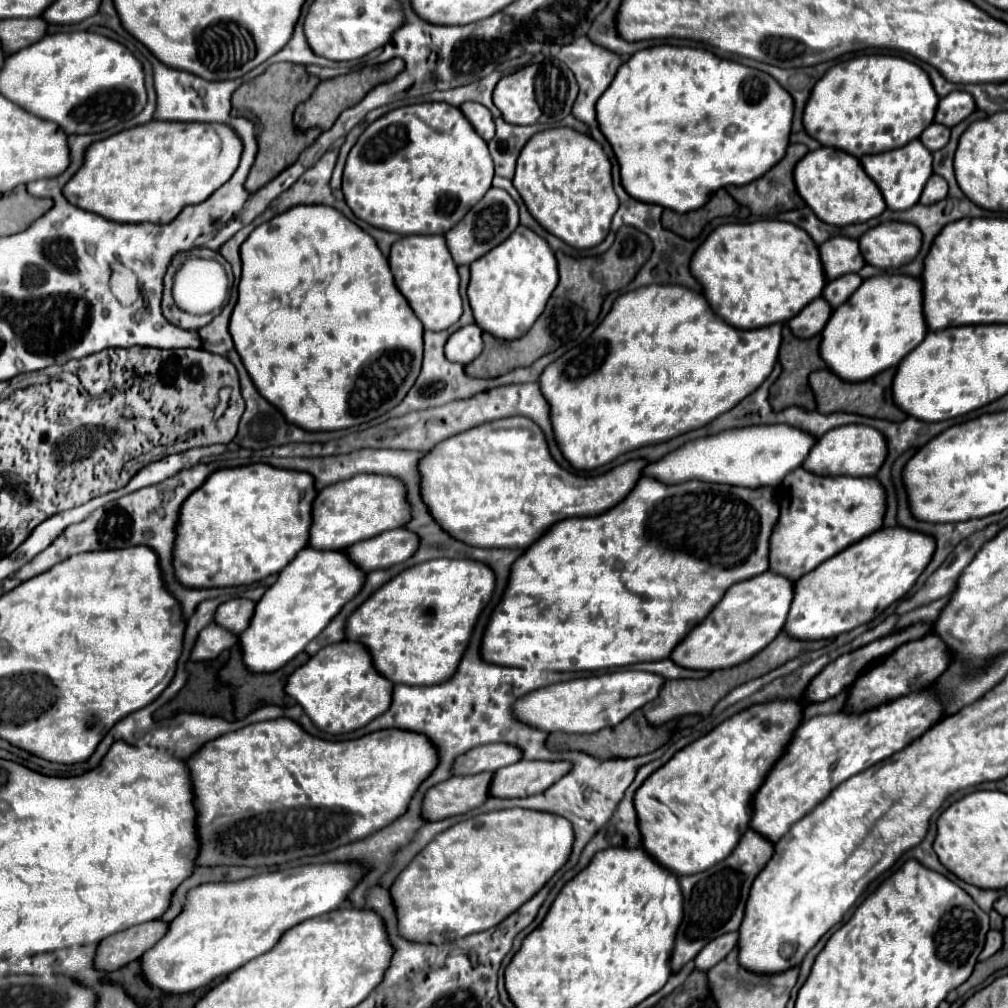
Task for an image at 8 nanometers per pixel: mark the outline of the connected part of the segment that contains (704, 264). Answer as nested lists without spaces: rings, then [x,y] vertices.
[[[778,219],[716,227],[694,253],[690,269],[702,283],[710,307],[736,329],[786,323],[810,301],[822,297],[826,287],[814,239],[794,223]]]

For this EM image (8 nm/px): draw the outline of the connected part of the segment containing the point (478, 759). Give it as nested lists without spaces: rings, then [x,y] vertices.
[[[490,743],[480,745],[456,759],[454,775],[472,775],[482,771],[496,771],[500,767],[512,765],[522,759],[522,751],[510,743]]]

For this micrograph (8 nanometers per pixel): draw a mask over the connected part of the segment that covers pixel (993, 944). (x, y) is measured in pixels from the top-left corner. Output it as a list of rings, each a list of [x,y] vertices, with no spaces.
[[[988,931],[988,937],[986,937],[986,945],[984,945],[984,949],[982,949],[982,953],[980,953],[980,961],[984,961],[984,959],[988,959],[988,957],[992,957],[998,949],[1002,947],[1002,933],[1000,931]]]

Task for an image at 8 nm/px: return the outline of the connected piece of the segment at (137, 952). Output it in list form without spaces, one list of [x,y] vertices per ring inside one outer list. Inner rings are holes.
[[[150,921],[114,933],[98,945],[94,965],[102,971],[116,971],[122,965],[140,959],[150,947],[154,947],[166,935],[166,931],[166,921]]]

